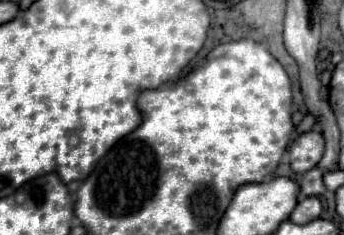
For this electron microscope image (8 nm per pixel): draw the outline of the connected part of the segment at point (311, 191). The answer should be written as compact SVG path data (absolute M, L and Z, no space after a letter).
M313 167L311 171L303 173L297 177L299 185L301 185L301 193L299 193L299 199L305 199L305 197L311 197L311 195L323 195L325 193L325 187L323 187L323 169L319 167Z

